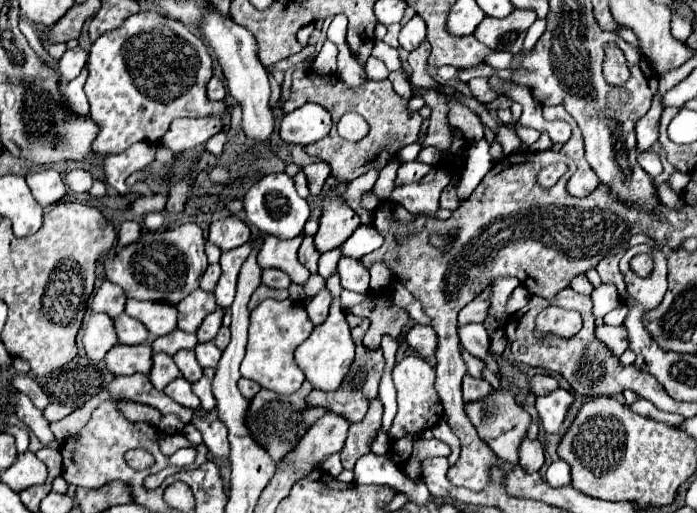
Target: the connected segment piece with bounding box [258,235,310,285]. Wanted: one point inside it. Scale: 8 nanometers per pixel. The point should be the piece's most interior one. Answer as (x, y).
(276, 253)

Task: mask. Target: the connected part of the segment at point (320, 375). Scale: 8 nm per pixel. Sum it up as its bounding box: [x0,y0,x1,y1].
[294,271,354,391]

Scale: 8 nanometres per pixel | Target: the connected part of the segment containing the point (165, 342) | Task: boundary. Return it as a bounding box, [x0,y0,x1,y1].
[152,329,198,355]

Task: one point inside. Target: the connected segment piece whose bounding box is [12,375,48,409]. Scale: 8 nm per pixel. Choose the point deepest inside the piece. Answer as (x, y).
(23, 383)

